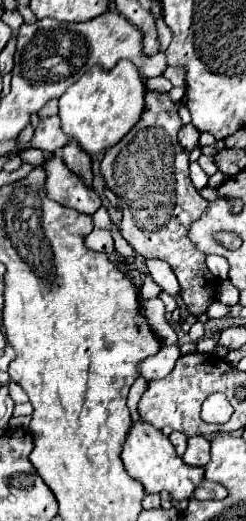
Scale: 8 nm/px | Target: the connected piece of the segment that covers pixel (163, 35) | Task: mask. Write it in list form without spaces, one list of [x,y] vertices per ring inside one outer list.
[[[159,16],[155,18],[155,24],[157,24],[157,34],[159,34],[159,42],[161,42],[161,50],[165,50],[171,42],[171,32],[169,32],[169,26],[165,24],[165,20]]]

